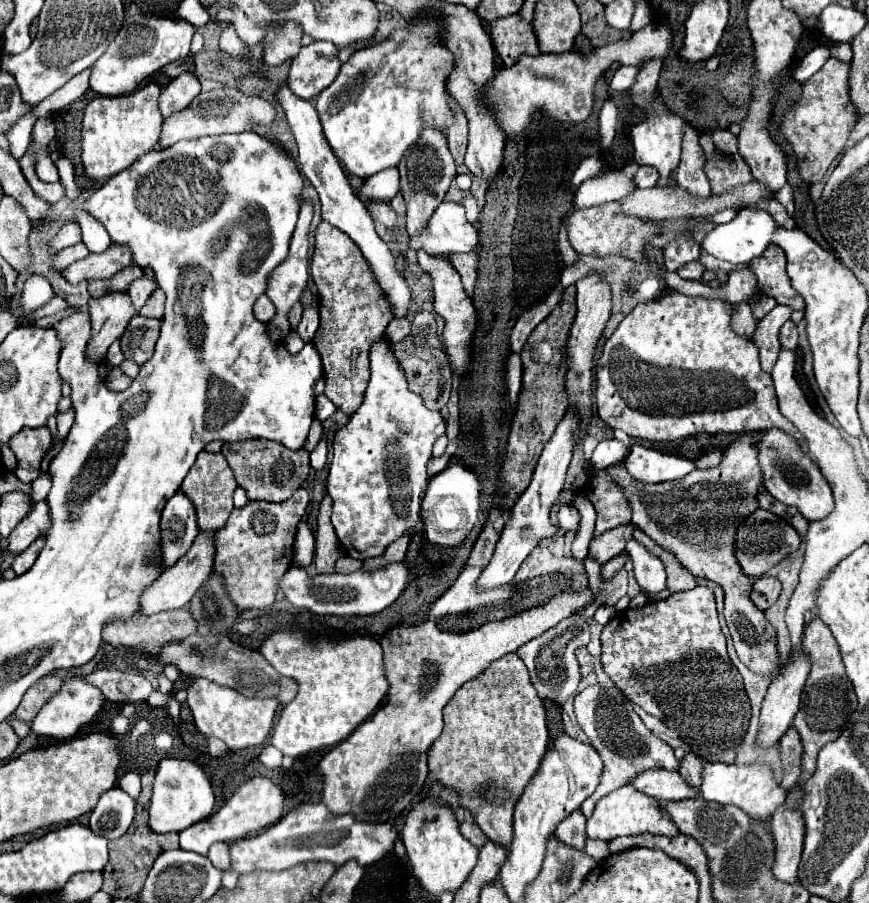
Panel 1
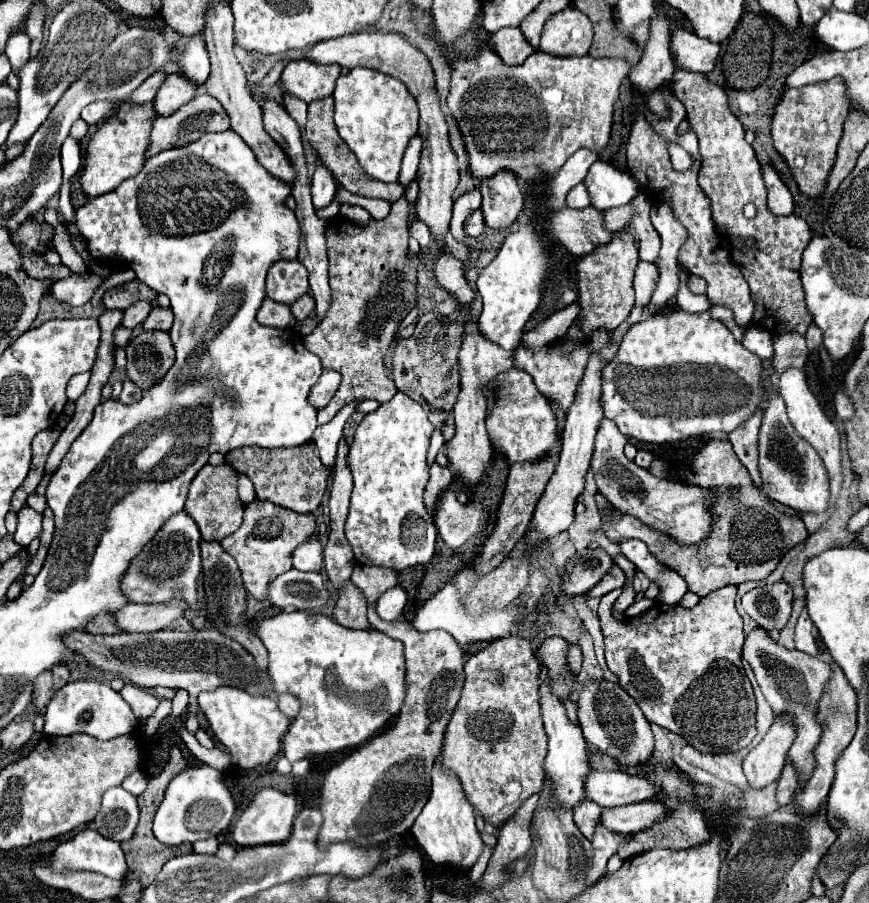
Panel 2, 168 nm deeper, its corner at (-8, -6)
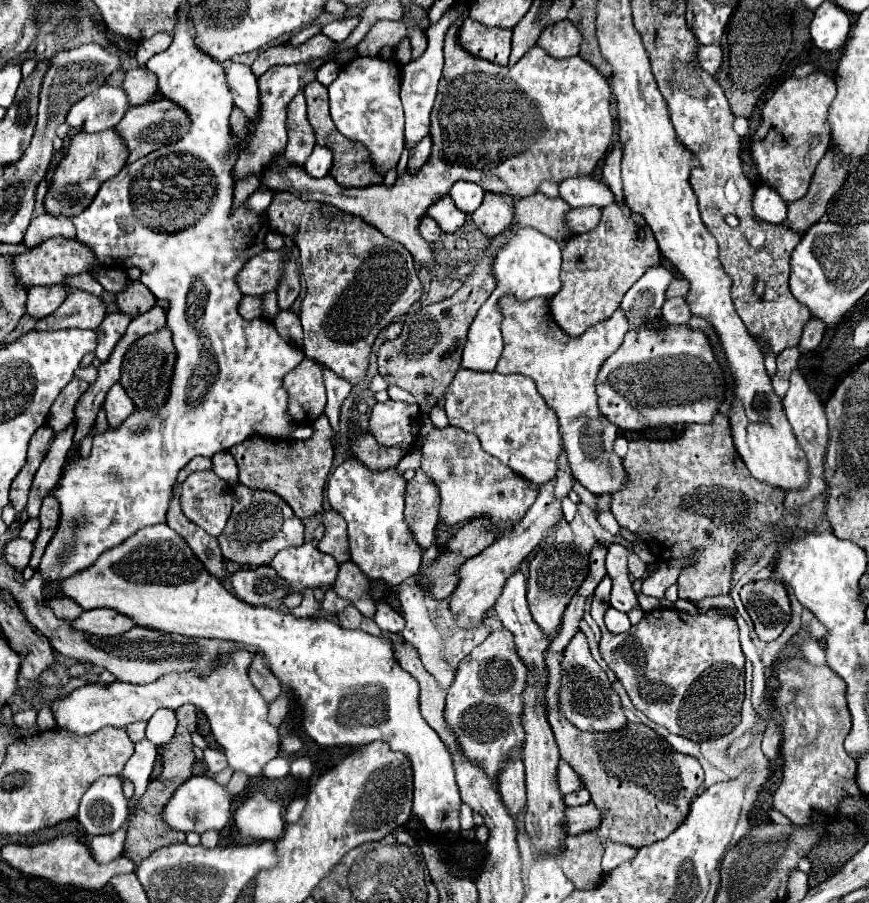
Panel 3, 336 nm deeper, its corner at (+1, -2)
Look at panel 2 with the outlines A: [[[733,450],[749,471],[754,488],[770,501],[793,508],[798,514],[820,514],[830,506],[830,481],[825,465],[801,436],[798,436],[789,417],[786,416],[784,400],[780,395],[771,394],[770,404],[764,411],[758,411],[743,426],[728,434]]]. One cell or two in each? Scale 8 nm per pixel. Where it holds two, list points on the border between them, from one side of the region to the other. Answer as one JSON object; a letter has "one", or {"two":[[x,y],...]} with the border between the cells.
{"A":{"two":[[762,411],[757,442],[757,466],[762,488],[766,494]]}}

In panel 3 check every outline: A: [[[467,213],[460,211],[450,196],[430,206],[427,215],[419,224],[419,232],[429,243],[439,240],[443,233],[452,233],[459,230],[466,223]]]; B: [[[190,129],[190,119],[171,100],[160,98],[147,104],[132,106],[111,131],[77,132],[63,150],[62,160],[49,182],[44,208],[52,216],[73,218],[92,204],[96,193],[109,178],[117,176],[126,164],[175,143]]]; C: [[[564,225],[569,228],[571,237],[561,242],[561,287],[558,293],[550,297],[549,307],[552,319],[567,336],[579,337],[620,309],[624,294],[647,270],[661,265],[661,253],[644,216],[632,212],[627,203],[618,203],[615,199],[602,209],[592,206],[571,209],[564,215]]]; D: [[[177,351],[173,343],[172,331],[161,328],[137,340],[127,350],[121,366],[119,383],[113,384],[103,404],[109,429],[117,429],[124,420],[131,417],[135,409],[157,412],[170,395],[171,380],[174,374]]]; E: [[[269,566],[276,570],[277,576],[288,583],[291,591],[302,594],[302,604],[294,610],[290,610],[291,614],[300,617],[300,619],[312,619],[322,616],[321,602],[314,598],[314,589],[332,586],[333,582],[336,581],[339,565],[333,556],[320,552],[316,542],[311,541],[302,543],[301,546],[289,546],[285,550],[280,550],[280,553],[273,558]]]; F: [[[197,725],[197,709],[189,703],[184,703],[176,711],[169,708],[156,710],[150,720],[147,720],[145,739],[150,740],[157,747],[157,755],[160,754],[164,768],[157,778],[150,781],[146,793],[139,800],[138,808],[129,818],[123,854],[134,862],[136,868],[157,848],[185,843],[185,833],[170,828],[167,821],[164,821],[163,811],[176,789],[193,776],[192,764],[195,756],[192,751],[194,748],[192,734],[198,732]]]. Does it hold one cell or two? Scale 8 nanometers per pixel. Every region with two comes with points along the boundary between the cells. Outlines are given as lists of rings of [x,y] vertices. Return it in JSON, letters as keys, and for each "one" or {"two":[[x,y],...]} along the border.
{"A":{"two":[[426,215],[429,215],[443,232]]},"B":{"two":[[112,130],[119,136],[127,149],[127,163]]},"C":{"two":[[602,209],[599,222],[594,227],[584,233],[571,235]]},"D":{"two":[[119,382],[127,395],[135,408]]},"E":"one","F":{"two":[[175,711],[176,726],[173,736],[167,743],[157,747]]}}

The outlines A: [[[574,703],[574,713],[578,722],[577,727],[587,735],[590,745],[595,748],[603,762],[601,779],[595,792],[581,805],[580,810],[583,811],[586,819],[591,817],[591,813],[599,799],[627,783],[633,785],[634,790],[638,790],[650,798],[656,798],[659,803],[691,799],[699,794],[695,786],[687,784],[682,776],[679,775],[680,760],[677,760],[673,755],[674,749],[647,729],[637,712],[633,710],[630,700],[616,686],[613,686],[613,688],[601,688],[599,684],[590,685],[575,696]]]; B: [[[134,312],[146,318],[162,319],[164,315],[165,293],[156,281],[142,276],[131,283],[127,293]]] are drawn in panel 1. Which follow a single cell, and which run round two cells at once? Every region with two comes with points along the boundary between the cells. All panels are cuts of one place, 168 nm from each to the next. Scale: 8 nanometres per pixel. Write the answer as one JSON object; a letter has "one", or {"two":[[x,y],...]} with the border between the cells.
{"A":{"two":[[677,771],[655,767],[638,773],[627,782]]},"B":{"two":[[157,286],[138,310],[138,313]]}}

